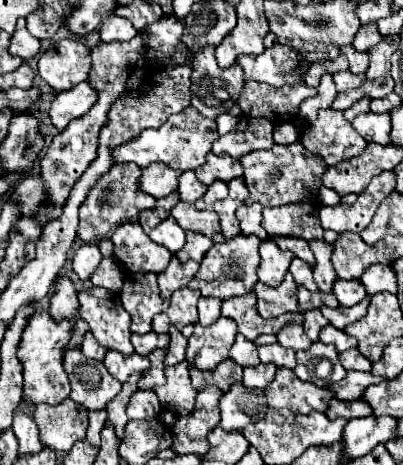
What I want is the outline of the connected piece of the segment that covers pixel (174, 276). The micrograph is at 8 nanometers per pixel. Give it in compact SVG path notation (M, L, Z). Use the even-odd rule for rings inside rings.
M177 257L171 259L169 267L157 275L157 283L161 289L161 297L163 299L171 299L171 293L179 287L185 287L191 279L193 279L193 271L195 271L195 263L179 263Z

